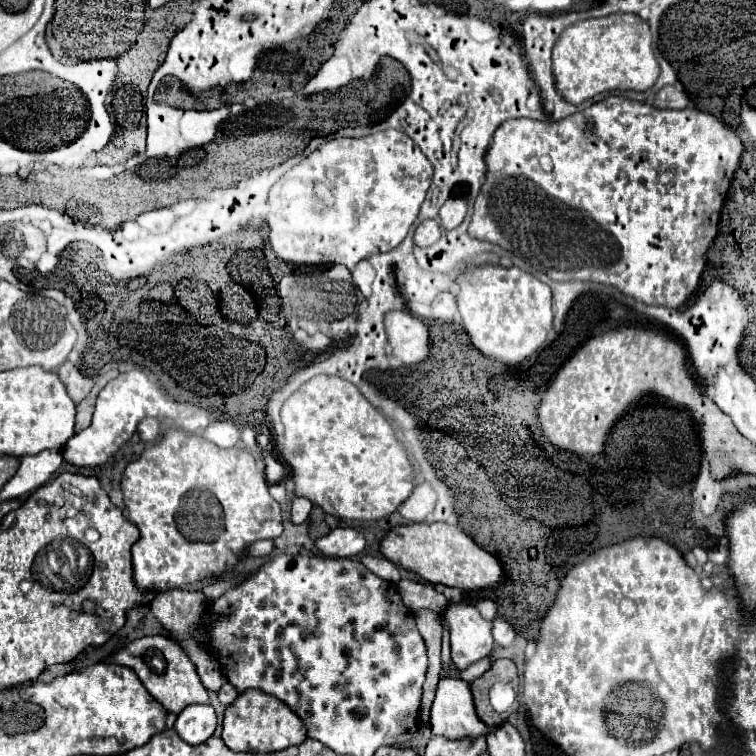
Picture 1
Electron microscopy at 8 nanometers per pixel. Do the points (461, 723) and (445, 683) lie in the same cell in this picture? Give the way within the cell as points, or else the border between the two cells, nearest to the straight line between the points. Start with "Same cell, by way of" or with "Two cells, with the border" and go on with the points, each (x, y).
Same cell, by way of (460, 702)

